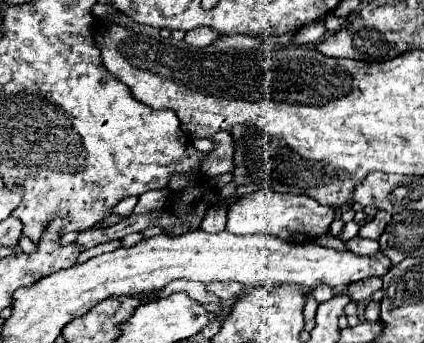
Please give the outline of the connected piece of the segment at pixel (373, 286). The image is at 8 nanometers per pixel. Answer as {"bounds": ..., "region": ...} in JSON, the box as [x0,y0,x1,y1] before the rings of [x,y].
{"bounds":[338,277,382,303],"region":[[[370,277],[370,281],[358,281],[358,283],[354,283],[354,285],[342,287],[342,289],[338,289],[338,293],[348,295],[352,301],[358,303],[358,301],[370,299],[370,295],[372,295],[374,291],[378,291],[378,289],[382,289],[382,279]]]}

